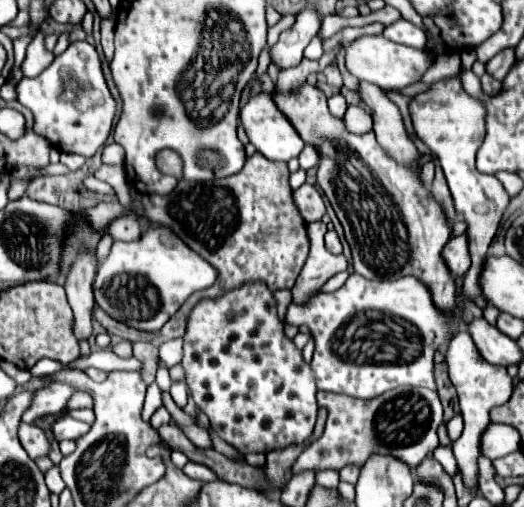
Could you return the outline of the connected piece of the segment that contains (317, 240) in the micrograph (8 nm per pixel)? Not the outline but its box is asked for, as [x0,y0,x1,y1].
[292,221,348,302]

